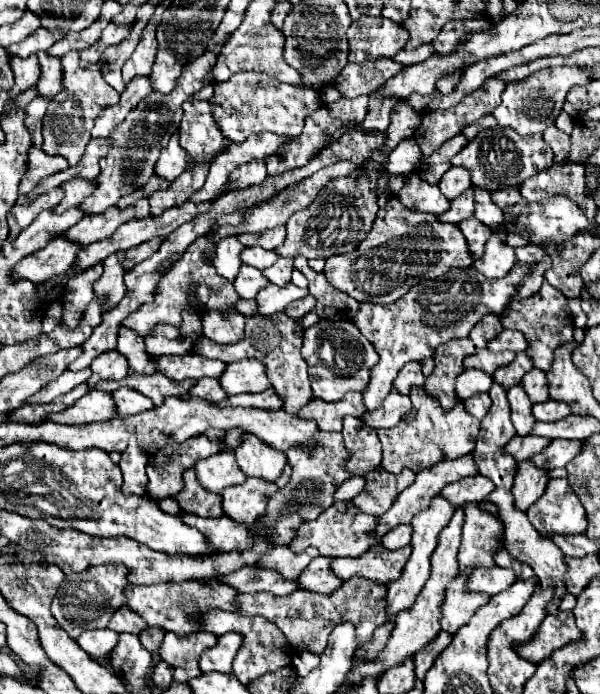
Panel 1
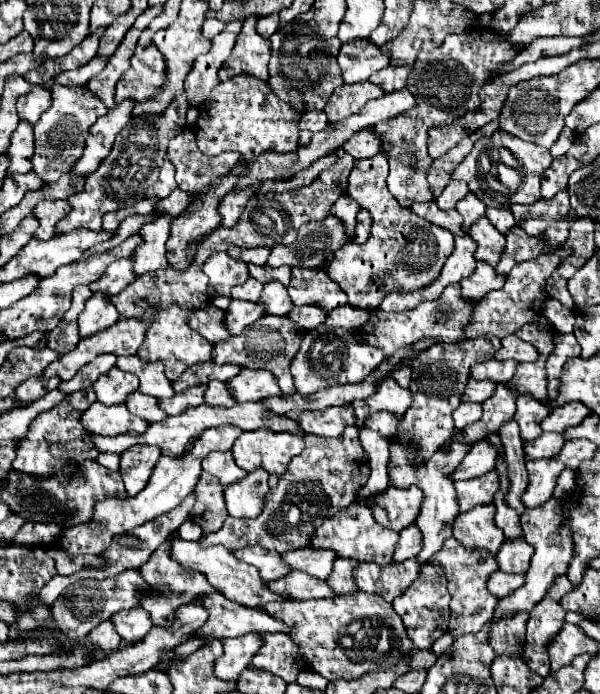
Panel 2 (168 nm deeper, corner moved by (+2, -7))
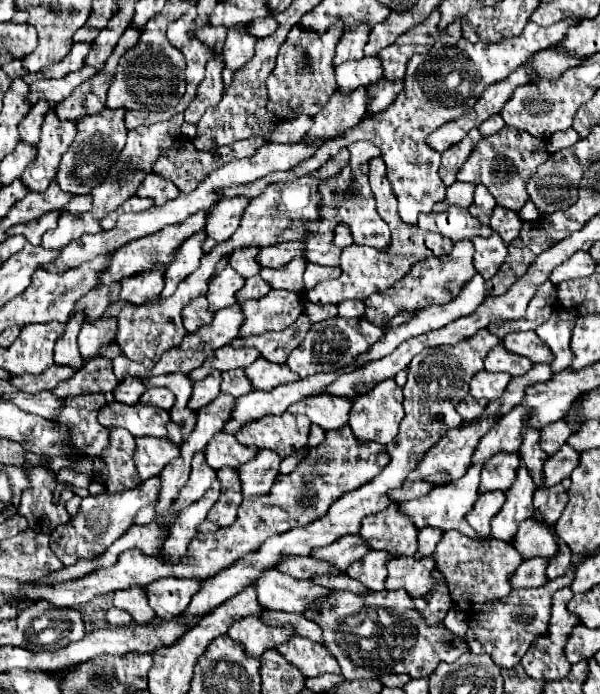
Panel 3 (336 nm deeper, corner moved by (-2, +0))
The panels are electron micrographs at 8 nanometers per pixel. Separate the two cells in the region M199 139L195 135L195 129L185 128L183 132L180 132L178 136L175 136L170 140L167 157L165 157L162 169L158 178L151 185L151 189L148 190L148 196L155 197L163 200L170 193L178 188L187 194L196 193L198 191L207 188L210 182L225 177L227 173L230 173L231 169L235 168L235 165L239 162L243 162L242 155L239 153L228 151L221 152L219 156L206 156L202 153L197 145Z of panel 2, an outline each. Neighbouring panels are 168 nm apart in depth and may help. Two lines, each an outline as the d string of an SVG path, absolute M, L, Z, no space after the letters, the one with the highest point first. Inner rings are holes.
M185 128L170 140L167 157L174 165L177 188L187 194L207 188L210 182L225 177L239 162L242 155L228 151L219 156L206 156L197 145L195 129Z
M165 157L158 178L154 181L154 184L151 185L151 189L148 190L148 196L156 196L156 198L163 200L163 198L166 198L175 188L177 188L177 183L174 165L170 163L168 157Z

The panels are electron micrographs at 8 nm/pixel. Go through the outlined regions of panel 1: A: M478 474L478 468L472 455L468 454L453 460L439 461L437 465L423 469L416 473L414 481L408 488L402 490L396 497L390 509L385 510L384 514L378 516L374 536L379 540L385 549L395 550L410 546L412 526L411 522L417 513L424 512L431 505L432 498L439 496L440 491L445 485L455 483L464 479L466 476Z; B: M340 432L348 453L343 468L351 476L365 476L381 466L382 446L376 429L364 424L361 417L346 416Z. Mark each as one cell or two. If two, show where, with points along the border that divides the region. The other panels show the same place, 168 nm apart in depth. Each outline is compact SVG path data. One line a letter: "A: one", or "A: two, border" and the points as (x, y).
A: two, border (410, 524), (398, 524), (390, 528), (378, 539)
B: one

